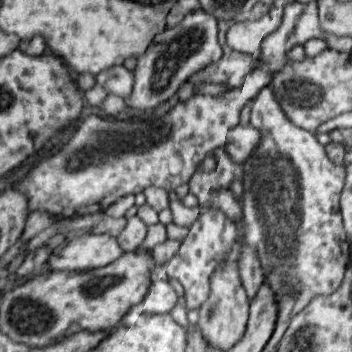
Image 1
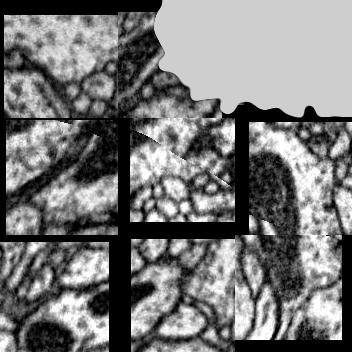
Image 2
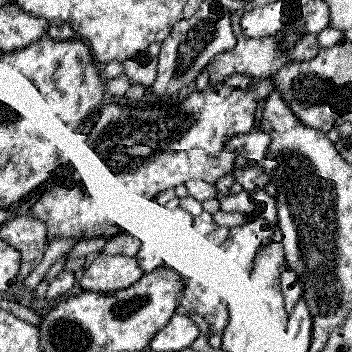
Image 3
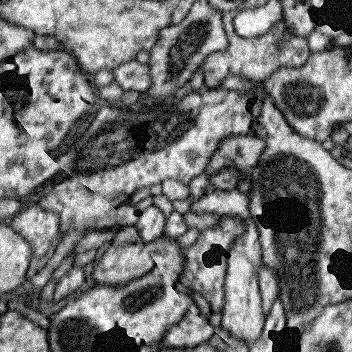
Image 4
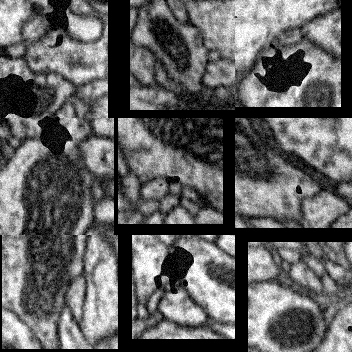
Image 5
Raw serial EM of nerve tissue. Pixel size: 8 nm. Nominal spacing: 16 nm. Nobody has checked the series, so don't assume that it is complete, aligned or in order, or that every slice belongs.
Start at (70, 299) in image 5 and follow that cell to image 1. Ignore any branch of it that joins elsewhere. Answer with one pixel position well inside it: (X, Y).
(253, 279)

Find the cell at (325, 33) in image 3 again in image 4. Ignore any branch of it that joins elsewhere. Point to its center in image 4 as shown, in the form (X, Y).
(318, 42)

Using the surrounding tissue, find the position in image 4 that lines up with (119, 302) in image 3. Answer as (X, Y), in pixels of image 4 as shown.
(129, 295)

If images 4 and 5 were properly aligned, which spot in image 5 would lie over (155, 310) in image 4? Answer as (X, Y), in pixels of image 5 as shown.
(216, 289)

